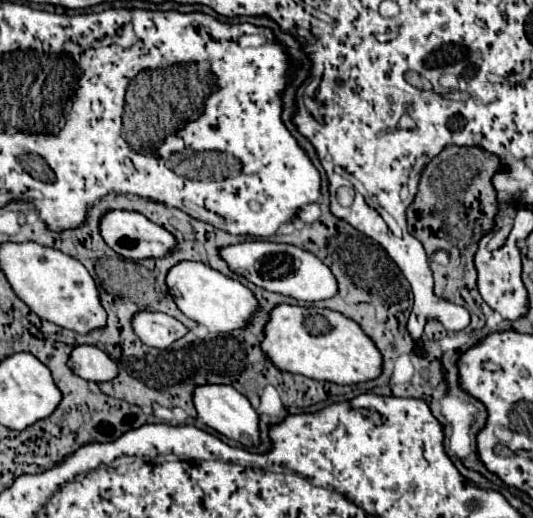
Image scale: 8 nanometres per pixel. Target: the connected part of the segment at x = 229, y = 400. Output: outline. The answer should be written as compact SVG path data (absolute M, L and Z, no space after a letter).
M201 384L193 388L193 404L195 410L199 414L199 418L211 426L213 430L217 430L219 434L231 438L231 440L239 440L245 446L255 446L259 444L259 428L257 428L257 412L251 408L249 400L239 394L235 388L227 386L227 384Z

